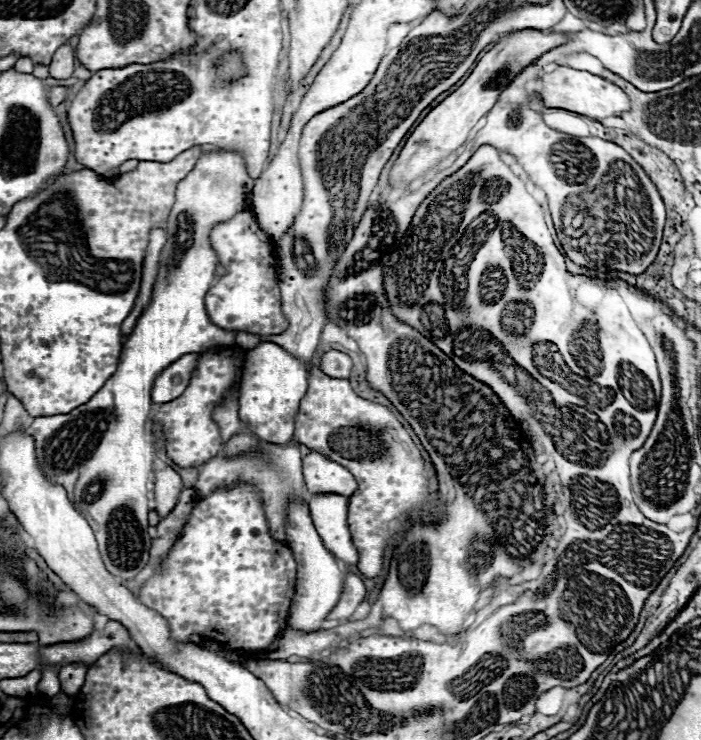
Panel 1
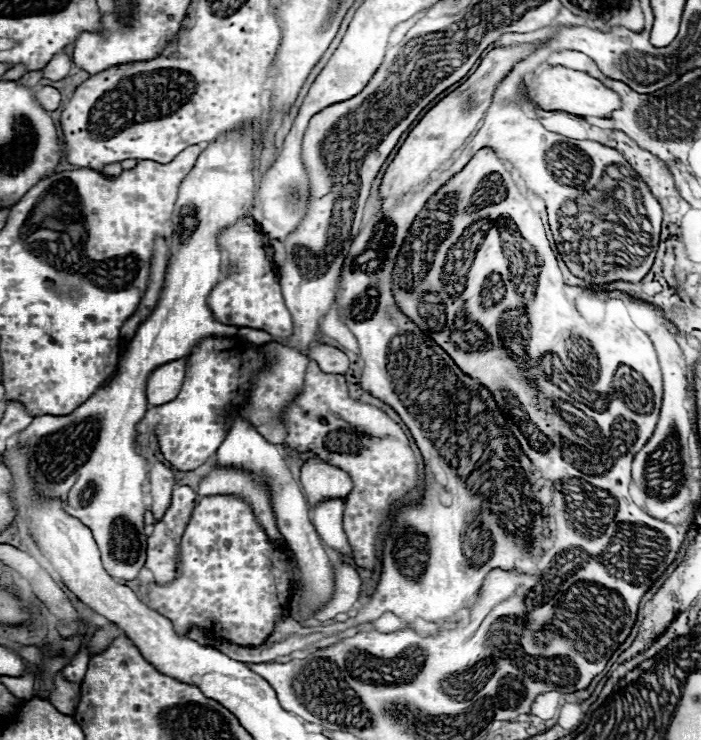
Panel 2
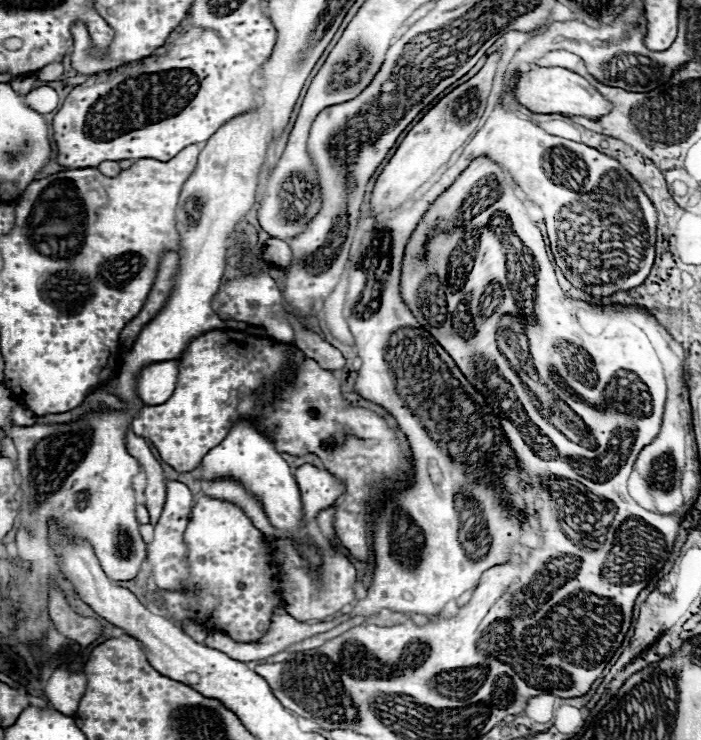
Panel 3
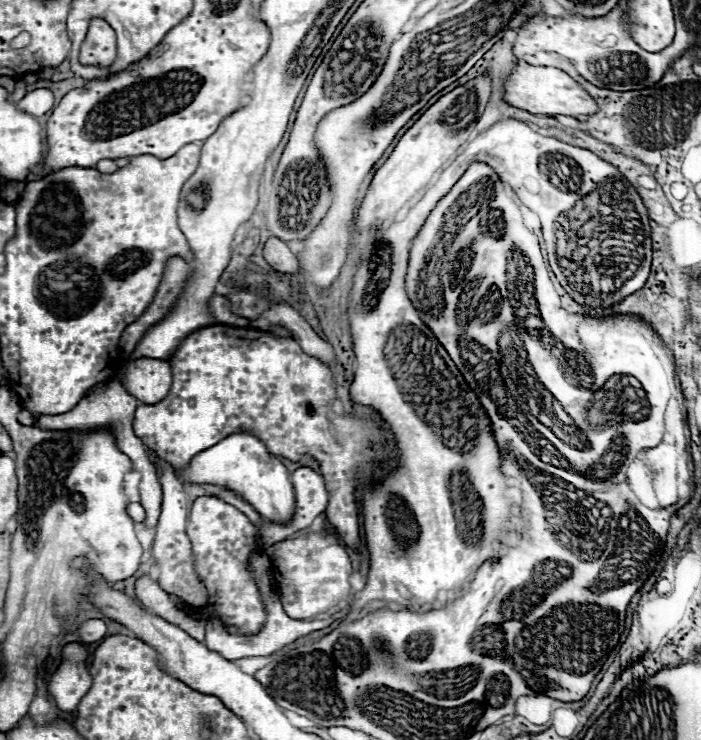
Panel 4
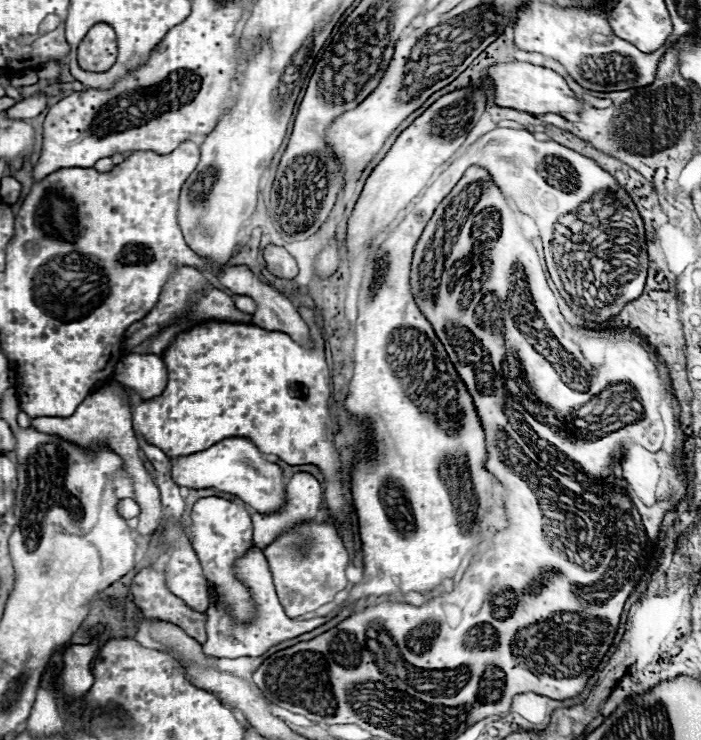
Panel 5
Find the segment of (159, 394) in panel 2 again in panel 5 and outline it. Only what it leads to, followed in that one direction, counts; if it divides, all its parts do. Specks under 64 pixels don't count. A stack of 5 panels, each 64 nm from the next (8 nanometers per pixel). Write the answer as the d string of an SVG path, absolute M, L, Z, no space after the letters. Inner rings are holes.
M128 354L116 364L114 380L152 400L166 388L166 366L158 354Z

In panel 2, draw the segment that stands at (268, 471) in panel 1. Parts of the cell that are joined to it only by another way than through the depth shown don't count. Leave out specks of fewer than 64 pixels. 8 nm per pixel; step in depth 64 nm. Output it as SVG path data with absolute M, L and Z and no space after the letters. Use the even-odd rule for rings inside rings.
M212 468L208 476L200 482L200 496L236 496L252 506L252 512L258 524L264 528L268 538L280 540L280 530L276 528L276 520L270 506L270 492L262 484L258 484L248 472L236 468Z

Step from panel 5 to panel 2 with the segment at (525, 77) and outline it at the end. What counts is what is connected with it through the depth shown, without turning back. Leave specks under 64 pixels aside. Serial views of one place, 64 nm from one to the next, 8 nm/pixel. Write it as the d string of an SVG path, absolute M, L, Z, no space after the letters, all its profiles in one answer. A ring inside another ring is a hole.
M552 66L540 72L540 76L536 76L528 86L526 86L526 98L540 110L552 112L568 112L574 116L596 116L596 118L606 118L610 112L620 108L620 98L616 92L610 92L608 88L602 86L600 80L590 78L584 72L578 70L570 70L564 66Z

